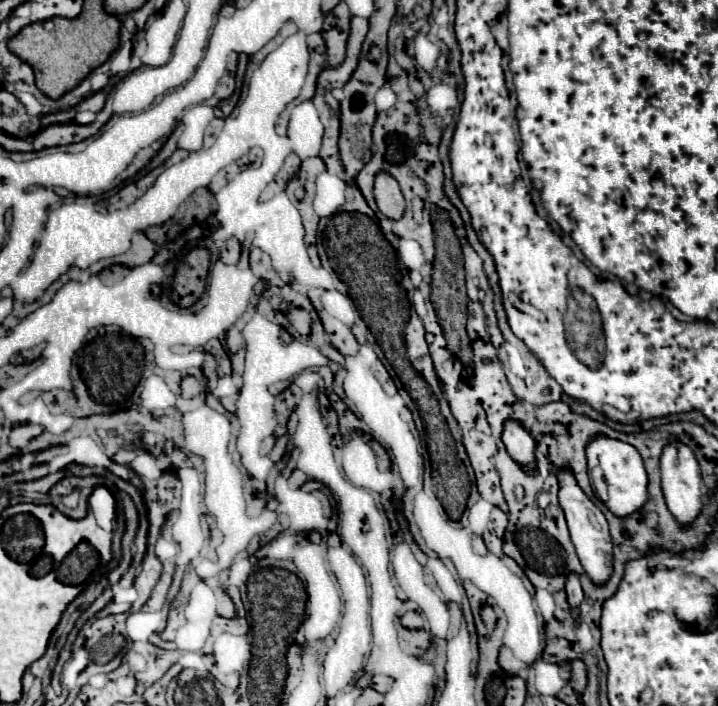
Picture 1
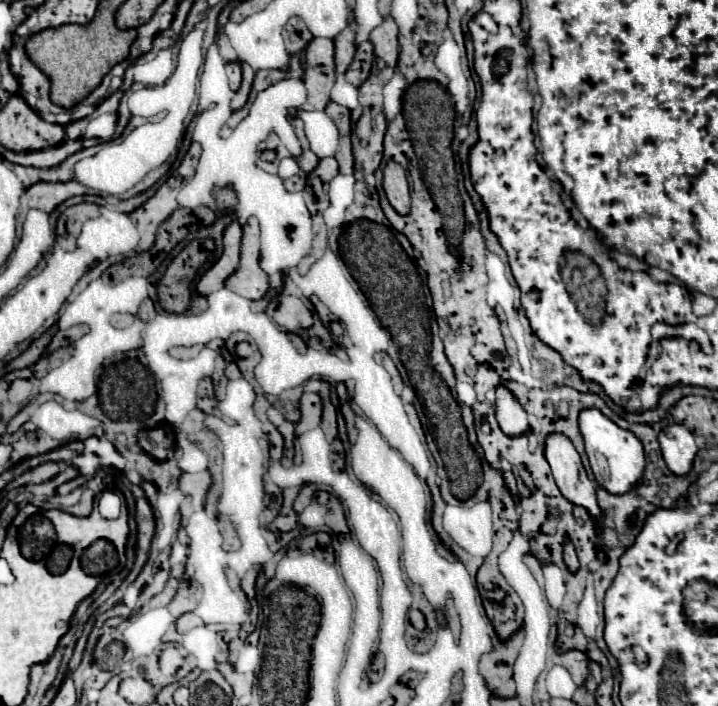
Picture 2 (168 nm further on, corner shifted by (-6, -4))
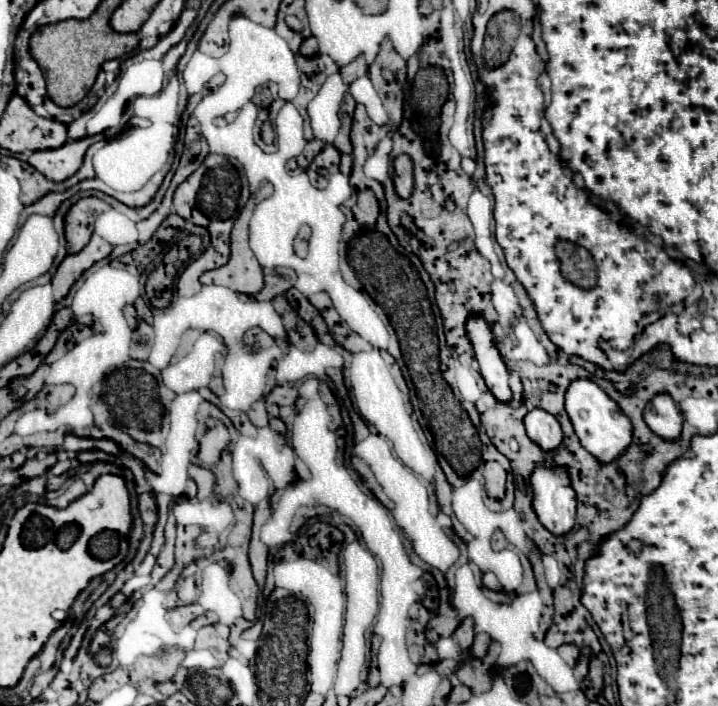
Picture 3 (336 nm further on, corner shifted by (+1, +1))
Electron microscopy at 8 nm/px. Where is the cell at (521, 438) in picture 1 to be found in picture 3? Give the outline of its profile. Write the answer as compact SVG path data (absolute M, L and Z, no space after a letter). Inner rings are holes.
M473 313L467 319L465 329L467 329L467 337L473 345L473 351L479 361L481 375L483 375L487 387L495 393L495 397L499 397L499 401L511 401L511 389L507 385L509 371L505 367L505 361L503 361L499 349L495 347L495 337L491 331L491 325L487 323L487 319L481 313Z

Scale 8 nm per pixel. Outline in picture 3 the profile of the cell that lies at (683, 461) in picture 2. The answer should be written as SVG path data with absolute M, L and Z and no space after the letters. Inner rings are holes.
M657 393L643 411L645 423L663 439L679 439L683 415L669 393Z

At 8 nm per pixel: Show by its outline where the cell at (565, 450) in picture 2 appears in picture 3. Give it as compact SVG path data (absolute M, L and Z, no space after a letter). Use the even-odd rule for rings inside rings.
M531 409L525 417L523 417L523 423L525 423L525 431L527 435L545 451L551 451L551 449L557 449L563 441L563 433L561 433L561 425L559 421L547 413L545 409Z

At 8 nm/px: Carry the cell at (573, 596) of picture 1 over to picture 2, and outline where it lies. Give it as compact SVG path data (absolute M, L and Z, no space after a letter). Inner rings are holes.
M564 542L564 562L566 562L566 566L568 566L570 572L576 572L576 570L580 568L580 564L578 564L578 556L576 556L574 546L572 546L570 542Z

